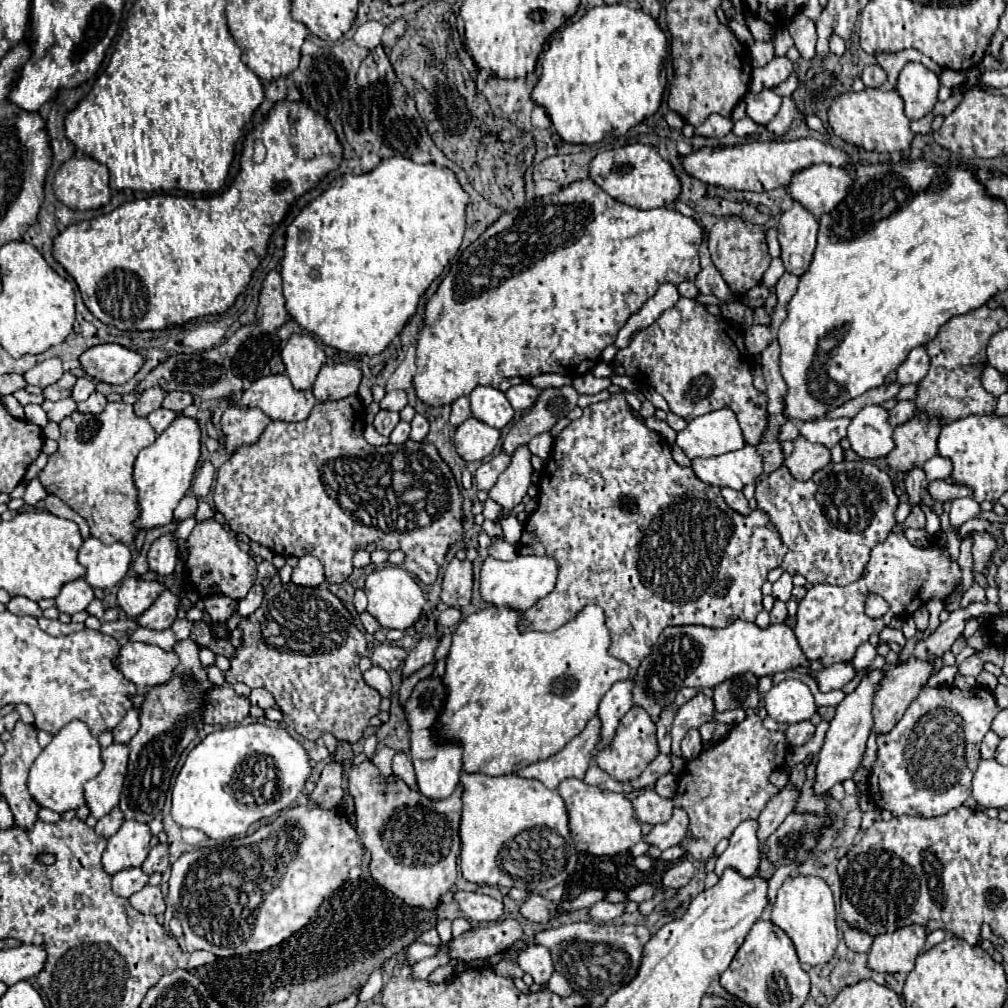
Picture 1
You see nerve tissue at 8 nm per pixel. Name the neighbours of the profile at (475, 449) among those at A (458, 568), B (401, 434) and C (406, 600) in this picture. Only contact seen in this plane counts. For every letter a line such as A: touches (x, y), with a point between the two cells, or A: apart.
A: apart
B: apart
C: apart

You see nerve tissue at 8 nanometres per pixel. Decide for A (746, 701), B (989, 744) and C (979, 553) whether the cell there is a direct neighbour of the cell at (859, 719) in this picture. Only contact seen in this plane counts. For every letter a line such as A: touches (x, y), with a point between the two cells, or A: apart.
A: apart
B: apart
C: apart

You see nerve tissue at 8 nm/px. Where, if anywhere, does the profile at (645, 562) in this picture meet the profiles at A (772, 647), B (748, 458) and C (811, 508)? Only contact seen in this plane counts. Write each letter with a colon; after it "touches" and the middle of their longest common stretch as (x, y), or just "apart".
A: touches (691, 624)
B: touches (702, 480)
C: touches (777, 532)

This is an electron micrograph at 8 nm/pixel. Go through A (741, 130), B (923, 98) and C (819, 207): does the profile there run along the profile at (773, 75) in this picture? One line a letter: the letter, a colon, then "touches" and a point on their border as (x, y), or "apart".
A: apart
B: apart
C: apart

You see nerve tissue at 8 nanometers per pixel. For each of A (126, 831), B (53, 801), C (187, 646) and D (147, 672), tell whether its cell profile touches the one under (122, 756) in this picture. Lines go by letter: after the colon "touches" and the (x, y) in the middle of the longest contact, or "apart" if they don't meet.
A: apart
B: touches (94, 776)
C: touches (125, 775)
D: apart

